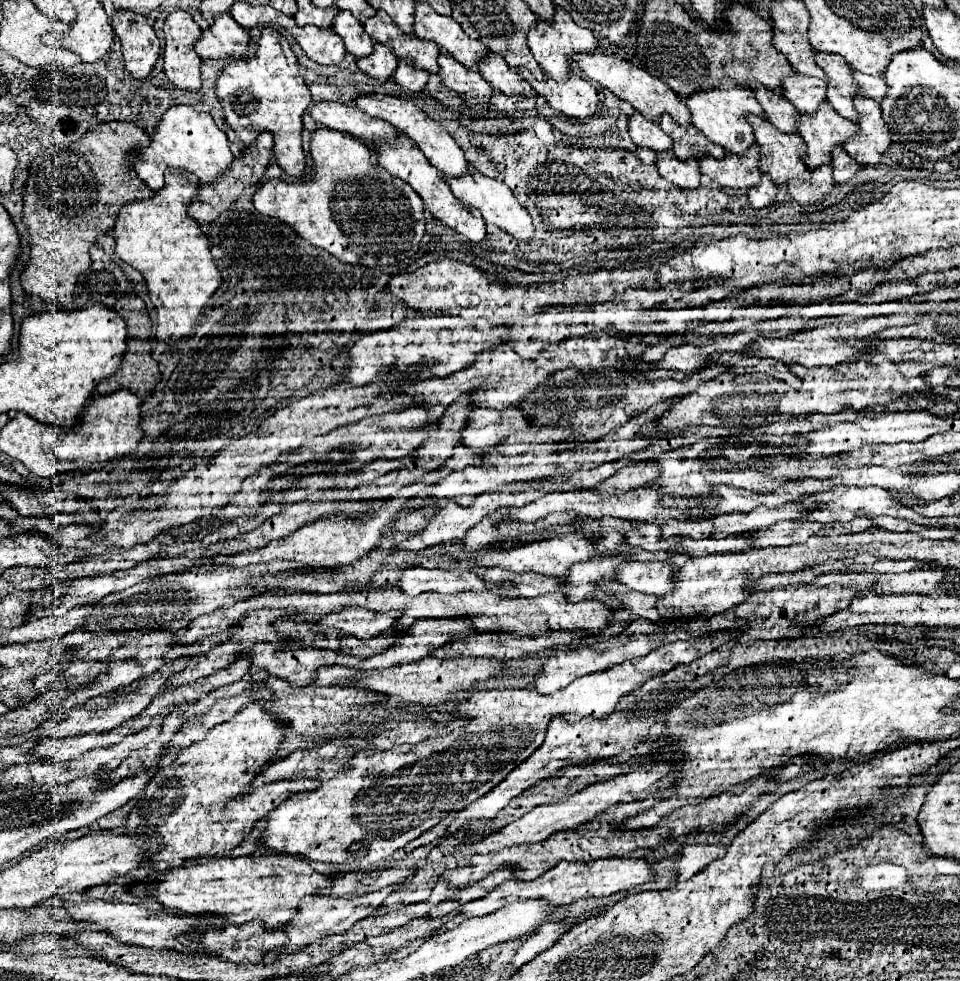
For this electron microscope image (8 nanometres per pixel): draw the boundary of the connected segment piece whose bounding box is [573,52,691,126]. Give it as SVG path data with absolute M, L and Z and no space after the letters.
M577 54L573 56L573 60L579 64L579 68L583 70L585 78L597 82L599 86L611 90L613 94L617 94L621 100L629 102L639 114L643 114L647 120L651 122L659 122L663 114L669 114L677 124L681 126L691 126L691 112L687 108L687 104L671 90L667 88L667 84L663 84L659 78L651 76L647 70L641 70L637 66L633 66L631 62L617 58L617 56L605 56L605 54Z

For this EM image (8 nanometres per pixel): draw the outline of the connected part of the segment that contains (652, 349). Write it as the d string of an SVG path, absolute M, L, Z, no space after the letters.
M666 338L665 341L660 342L658 345L649 346L648 349L642 354L645 362L656 363L662 360L668 350L672 348L672 338Z

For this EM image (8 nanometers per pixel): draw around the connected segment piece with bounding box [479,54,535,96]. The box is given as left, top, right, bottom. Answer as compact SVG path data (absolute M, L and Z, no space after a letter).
M493 54L491 58L487 58L483 64L479 64L479 72L481 76L497 90L501 90L503 94L511 96L511 94L519 94L519 96L535 96L535 90L529 86L527 80L523 80L517 72L513 72L511 68L507 68L503 56Z

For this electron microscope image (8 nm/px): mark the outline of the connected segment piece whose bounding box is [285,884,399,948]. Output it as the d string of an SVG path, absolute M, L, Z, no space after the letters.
M391 884L379 892L369 892L363 896L351 896L351 898L337 898L337 896L307 896L307 900L303 900L303 904L299 904L299 914L297 914L285 926L288 933L288 943L291 946L306 947L317 940L321 940L323 936L329 934L343 934L347 932L357 920L371 916L375 908L379 908L379 904L383 904L383 900L397 888L399 884Z

